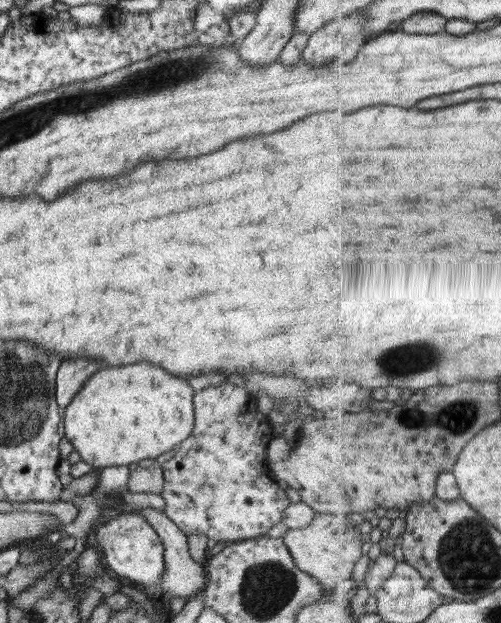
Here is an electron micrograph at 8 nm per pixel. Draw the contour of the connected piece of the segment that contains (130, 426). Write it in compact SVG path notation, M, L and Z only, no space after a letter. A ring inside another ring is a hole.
M151 362L98 370L63 410L65 437L95 470L109 466L134 466L141 460L156 459L169 450L175 450L175 446L191 434L195 424L193 397L194 390L188 379L175 378L174 374Z

